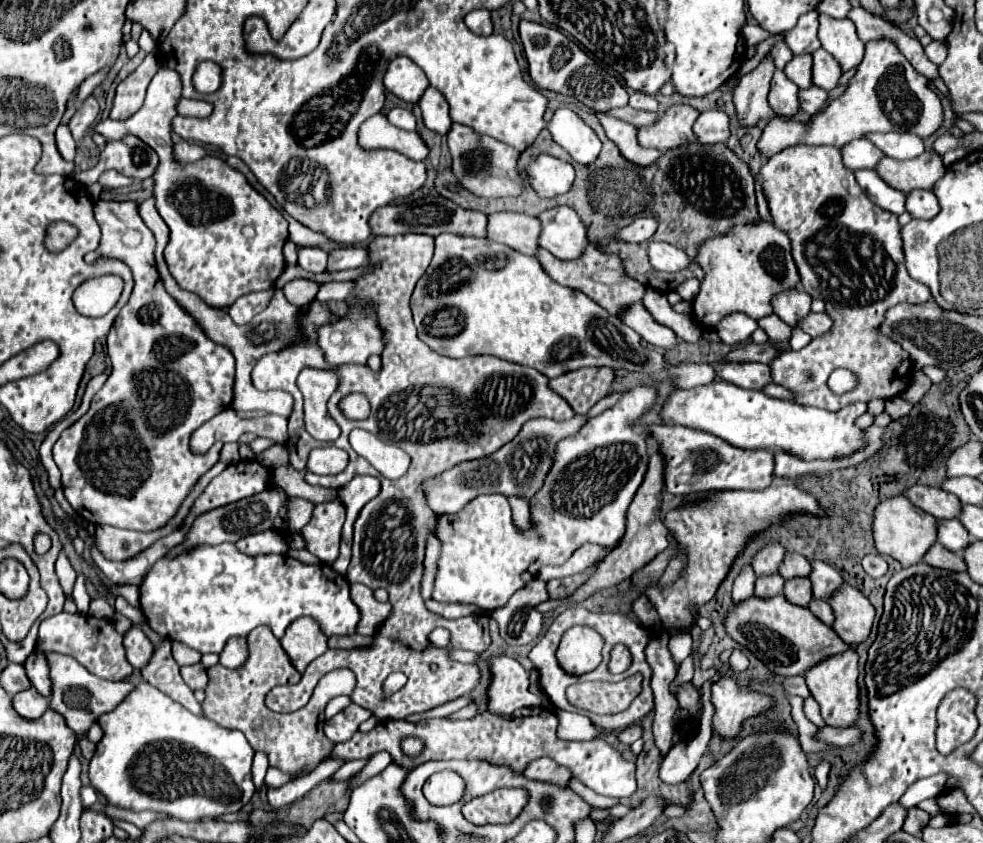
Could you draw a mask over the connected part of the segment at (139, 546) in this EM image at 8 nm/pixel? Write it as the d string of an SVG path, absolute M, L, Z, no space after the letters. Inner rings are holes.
M216 465L212 471L208 471L194 487L194 491L188 495L188 499L182 503L180 511L176 513L176 517L162 529L154 531L154 533L140 533L140 531L128 531L128 529L116 529L116 527L110 527L110 525L96 525L96 543L98 543L98 549L102 549L104 557L110 559L110 561L124 561L124 559L130 559L134 555L138 555L140 551L148 549L150 545L154 545L158 539L174 533L182 521L186 519L192 503L196 501L198 493L206 489L206 485L216 477L220 475L222 471L226 469L226 465Z

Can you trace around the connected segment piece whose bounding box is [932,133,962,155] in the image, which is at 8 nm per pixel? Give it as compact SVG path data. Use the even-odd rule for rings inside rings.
M946 133L946 135L940 135L940 137L934 141L932 149L934 149L938 155L944 155L946 151L950 151L950 149L958 147L958 143L962 145L962 137L960 137L960 139L956 139L956 137L952 137L950 133Z

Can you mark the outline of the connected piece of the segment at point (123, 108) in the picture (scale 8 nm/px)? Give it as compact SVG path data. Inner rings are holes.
M148 53L146 59L140 63L140 67L116 87L116 97L114 97L114 107L110 111L110 119L126 119L142 107L146 87L150 79L156 75L156 71L158 71L156 53Z

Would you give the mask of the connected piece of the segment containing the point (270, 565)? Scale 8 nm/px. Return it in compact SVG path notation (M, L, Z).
M232 543L196 547L184 557L156 561L140 585L140 593L140 605L150 627L164 637L194 647L200 653L220 653L230 637L246 637L258 625L270 625L272 633L281 639L286 627L302 615L314 617L328 638L356 633L356 625L360 621L358 607L350 599L348 581L332 567L304 565L288 555L250 557L240 553Z

